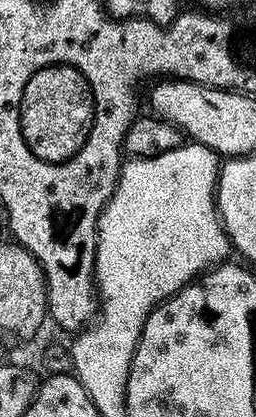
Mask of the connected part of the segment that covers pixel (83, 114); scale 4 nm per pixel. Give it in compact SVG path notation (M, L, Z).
M46 66L35 72L25 84L19 105L19 123L22 138L39 160L46 163L67 162L84 146L94 119L95 106L87 79L72 66Z

